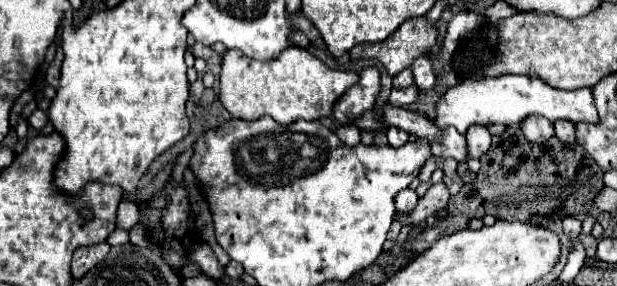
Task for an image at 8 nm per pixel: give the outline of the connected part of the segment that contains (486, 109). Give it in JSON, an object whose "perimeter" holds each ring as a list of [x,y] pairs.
{"perimeter":[[[498,76],[498,78],[482,78],[482,80],[464,80],[458,86],[450,88],[436,104],[436,126],[458,126],[460,134],[466,134],[468,126],[472,124],[518,124],[526,116],[540,114],[550,122],[556,120],[570,120],[570,122],[590,122],[598,124],[598,110],[594,104],[592,88],[578,88],[578,90],[558,90],[542,82],[538,76]]]}

